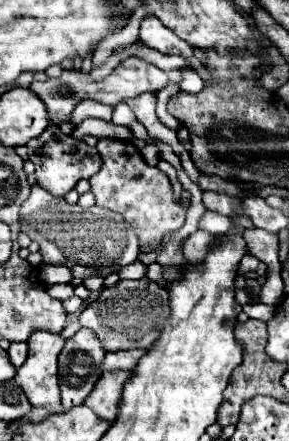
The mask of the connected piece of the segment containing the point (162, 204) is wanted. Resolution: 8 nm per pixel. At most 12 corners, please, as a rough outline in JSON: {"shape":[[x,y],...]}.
{"shape":[[99,140],[99,206],[149,250],[185,222],[169,178],[125,144]]}

